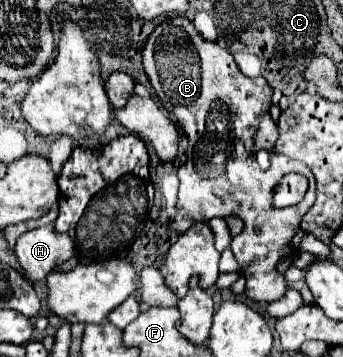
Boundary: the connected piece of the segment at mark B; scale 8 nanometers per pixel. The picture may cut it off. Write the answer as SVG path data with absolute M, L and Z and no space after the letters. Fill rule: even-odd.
M167 16L157 24L145 42L141 58L143 70L157 98L189 140L187 156L191 160L179 168L177 214L167 224L169 230L183 234L193 226L193 222L207 222L213 216L239 216L245 226L241 234L231 240L231 250L245 274L247 296L257 302L283 298L287 282L277 270L277 262L283 256L299 252L299 242L305 236L299 222L315 202L315 178L309 176L309 190L301 204L289 208L275 208L273 192L265 184L259 184L253 146L259 122L272 105L271 86L263 76L249 78L241 74L231 50L199 36L193 22L185 16ZM215 156L225 160L223 174L203 176L195 166L195 158L203 160ZM263 186L265 190L261 190ZM293 242L295 246L291 246Z

